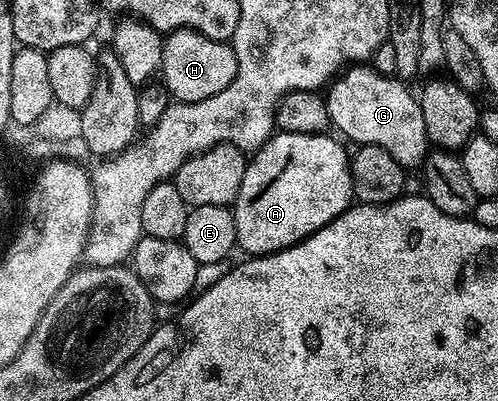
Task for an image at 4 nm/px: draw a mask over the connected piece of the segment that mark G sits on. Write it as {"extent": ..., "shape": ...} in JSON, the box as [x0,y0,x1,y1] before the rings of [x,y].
{"extent":[324,66,431,170],"shape":[[[372,66],[346,67],[328,85],[329,94],[327,92],[324,97],[329,123],[342,132],[340,135],[346,141],[354,140],[357,146],[379,146],[387,150],[387,154],[391,154],[391,158],[395,158],[402,168],[412,170],[424,161],[431,145],[423,126],[420,99],[405,88],[408,87],[401,80],[379,73]]]}

